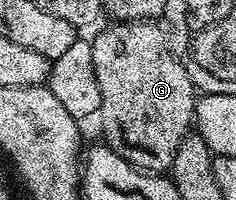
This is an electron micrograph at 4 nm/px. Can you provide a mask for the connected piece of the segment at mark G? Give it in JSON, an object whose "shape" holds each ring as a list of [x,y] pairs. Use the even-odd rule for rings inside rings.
{"shape":[[[119,20],[116,26],[90,39],[93,72],[97,72],[97,88],[101,88],[99,114],[103,118],[106,145],[140,172],[162,175],[170,171],[181,140],[193,126],[197,87],[189,72],[171,49],[168,31],[155,20]]]}

